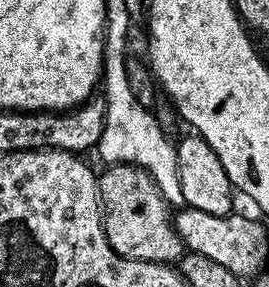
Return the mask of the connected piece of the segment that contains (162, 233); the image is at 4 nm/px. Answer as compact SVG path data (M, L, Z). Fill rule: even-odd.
M109 165L98 174L100 204L104 211L104 231L110 248L118 256L143 262L179 263L186 253L184 241L178 236L173 211L162 196L154 176L141 166Z

